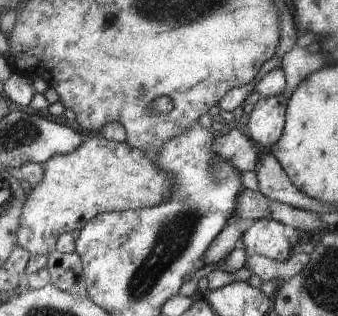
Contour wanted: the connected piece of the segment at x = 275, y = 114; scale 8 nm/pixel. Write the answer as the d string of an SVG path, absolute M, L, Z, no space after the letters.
M283 95L260 98L248 120L249 136L255 143L272 148L282 139L289 99Z

